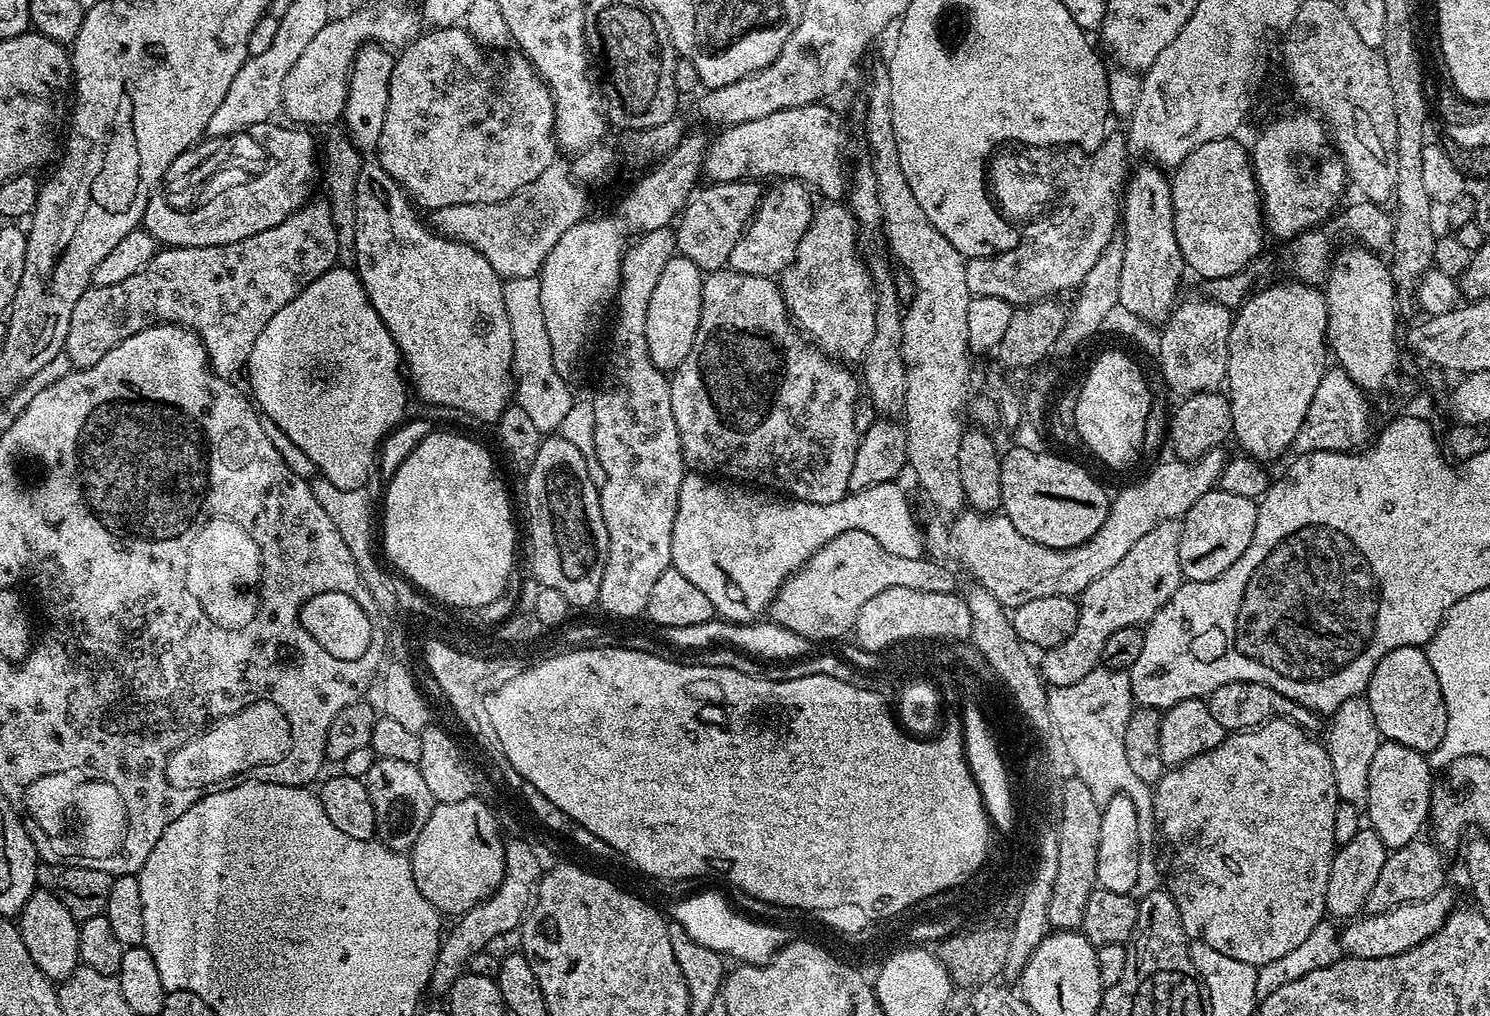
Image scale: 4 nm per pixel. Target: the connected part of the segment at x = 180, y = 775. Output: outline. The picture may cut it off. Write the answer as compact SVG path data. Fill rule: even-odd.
M240 708L234 714L219 717L207 730L197 731L182 746L178 746L168 759L166 778L179 788L204 790L209 786L220 786L233 778L243 777L240 776L243 772L255 773L262 765L284 760L286 754L290 754L291 745L290 722L279 708Z

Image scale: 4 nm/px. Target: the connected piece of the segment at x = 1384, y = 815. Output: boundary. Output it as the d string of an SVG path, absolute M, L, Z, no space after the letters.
M1384 740L1370 761L1370 794L1366 820L1382 838L1389 850L1406 846L1421 835L1420 827L1427 825L1432 810L1434 769L1428 764L1425 753L1410 750L1393 740Z

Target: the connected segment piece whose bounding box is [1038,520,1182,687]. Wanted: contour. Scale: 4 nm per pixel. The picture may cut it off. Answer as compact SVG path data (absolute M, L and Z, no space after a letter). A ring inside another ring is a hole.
M1167 520L1150 534L1138 538L1130 550L1115 564L1106 570L1102 578L1094 578L1090 586L1080 593L1078 603L1078 626L1074 626L1074 634L1066 638L1056 648L1047 649L1038 660L1038 669L1043 681L1048 686L1071 686L1079 682L1086 674L1100 664L1100 655L1106 646L1106 638L1110 638L1116 630L1135 628L1147 625L1149 620L1158 614L1158 610L1167 602L1174 590L1182 583L1180 563L1178 562L1178 542L1180 541L1180 520Z

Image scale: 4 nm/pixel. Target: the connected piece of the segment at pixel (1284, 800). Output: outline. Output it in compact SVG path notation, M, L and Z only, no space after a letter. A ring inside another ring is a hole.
M1273 718L1258 728L1225 735L1223 742L1214 746L1214 750L1206 750L1206 754L1198 754L1198 758L1190 758L1177 768L1168 768L1154 786L1152 798L1159 835L1164 835L1165 842L1173 852L1172 873L1168 876L1166 891L1178 906L1178 914L1189 941L1205 943L1239 962L1261 966L1297 949L1325 919L1326 882L1330 882L1330 866L1338 847L1334 838L1334 814L1341 799L1334 786L1334 766L1328 757L1327 747L1321 741L1319 744L1295 719Z

